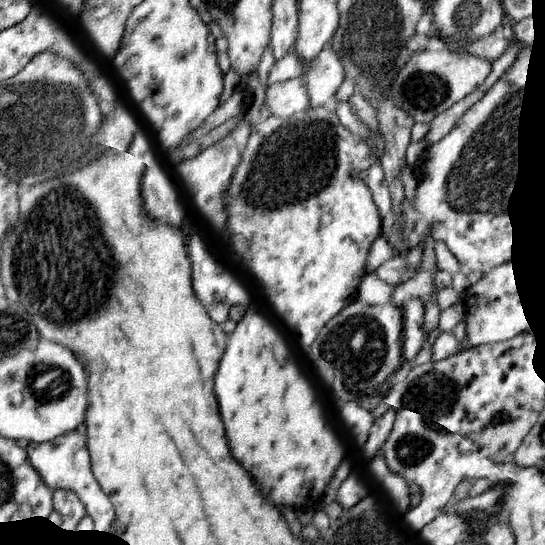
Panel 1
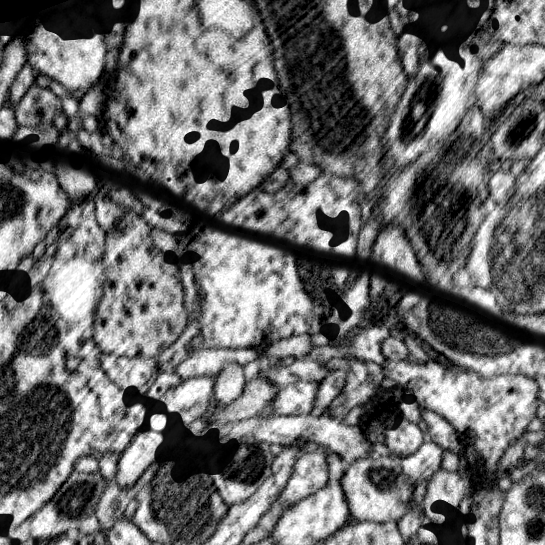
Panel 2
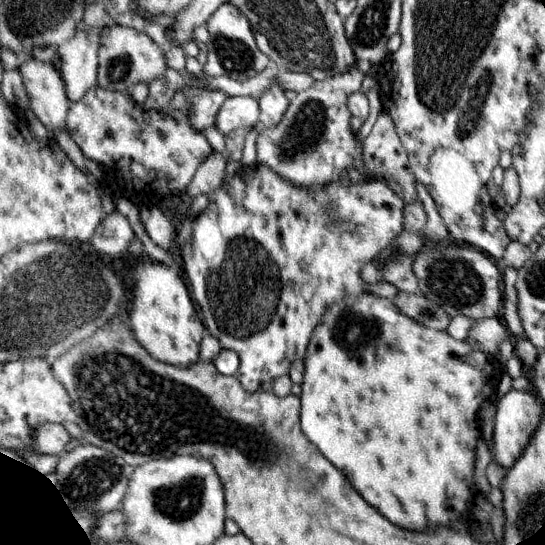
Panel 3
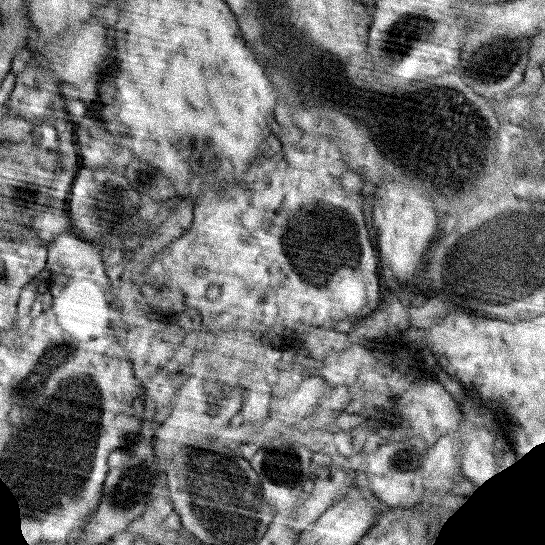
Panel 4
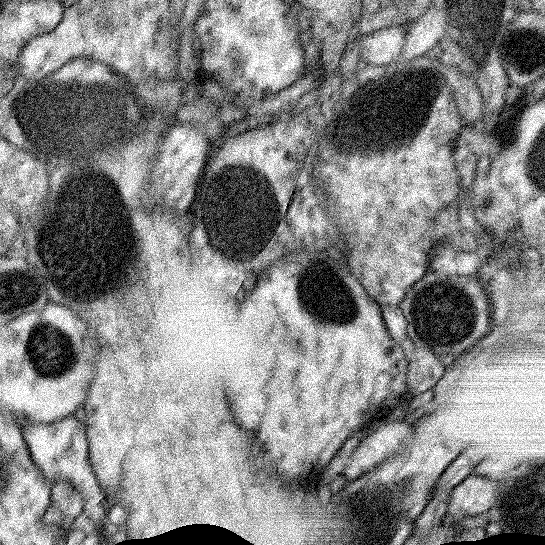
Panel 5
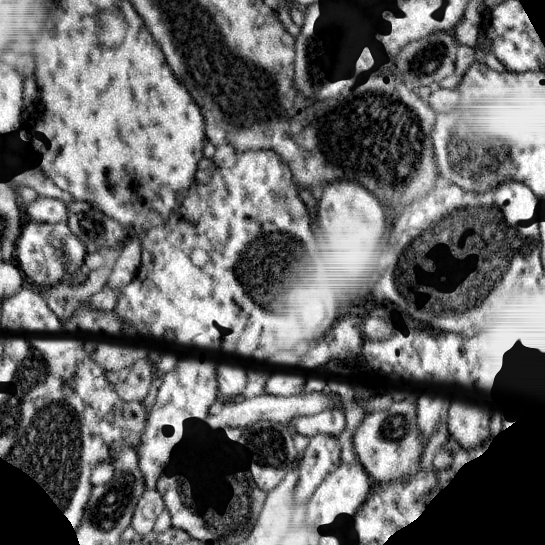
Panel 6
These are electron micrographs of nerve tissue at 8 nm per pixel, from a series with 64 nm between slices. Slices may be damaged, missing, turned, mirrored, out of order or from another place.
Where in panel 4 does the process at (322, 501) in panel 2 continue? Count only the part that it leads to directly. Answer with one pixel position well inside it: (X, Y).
(338, 530)

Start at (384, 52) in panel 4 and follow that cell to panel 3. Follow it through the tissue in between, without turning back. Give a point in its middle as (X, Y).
(175, 504)

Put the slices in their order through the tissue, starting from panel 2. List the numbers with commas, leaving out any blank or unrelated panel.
2, 6, 4, 3, 5, 1

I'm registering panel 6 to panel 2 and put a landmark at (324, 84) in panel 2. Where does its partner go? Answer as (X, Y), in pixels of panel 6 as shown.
(210, 58)

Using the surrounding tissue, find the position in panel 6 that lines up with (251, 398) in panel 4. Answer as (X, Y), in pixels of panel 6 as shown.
(228, 383)

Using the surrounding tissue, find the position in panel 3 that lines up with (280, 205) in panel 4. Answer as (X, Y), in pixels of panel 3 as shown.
(284, 317)

